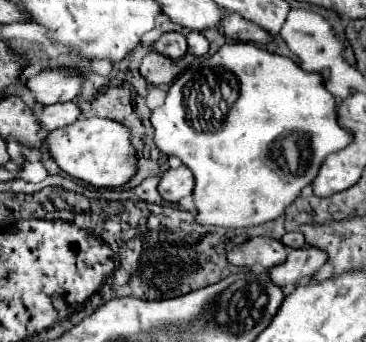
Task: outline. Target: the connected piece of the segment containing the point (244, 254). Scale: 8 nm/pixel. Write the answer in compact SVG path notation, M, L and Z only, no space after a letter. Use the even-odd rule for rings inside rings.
M252 238L240 246L236 246L234 250L228 252L228 262L234 266L248 266L253 274L260 275L278 264L282 264L288 256L286 246L280 240L274 238ZM254 264L260 264L255 265ZM264 266L264 268L262 267Z

